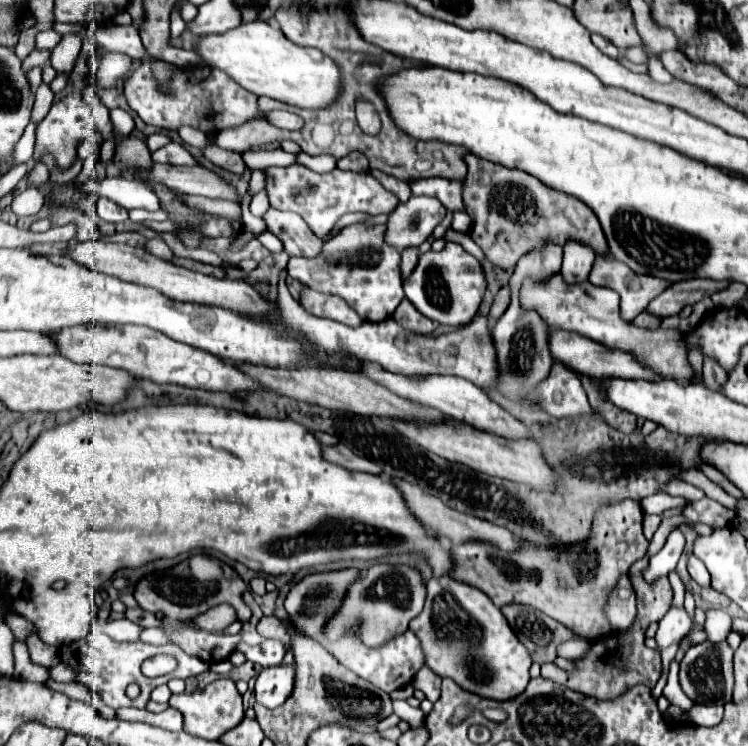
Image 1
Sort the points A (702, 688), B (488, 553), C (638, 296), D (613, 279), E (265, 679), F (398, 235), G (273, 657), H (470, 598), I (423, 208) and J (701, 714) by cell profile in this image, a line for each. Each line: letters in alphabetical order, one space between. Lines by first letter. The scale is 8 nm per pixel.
A
B
C D
E
F I
G
H
J

